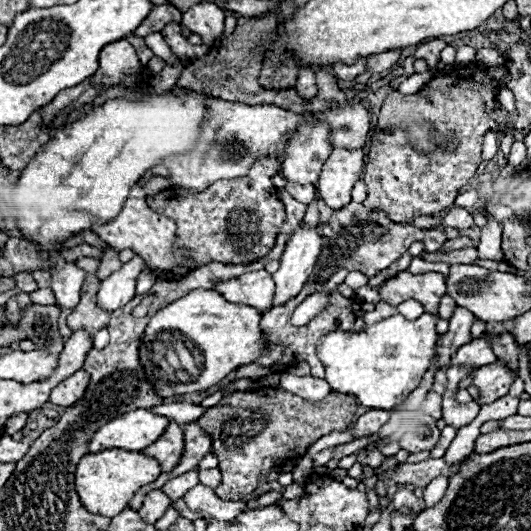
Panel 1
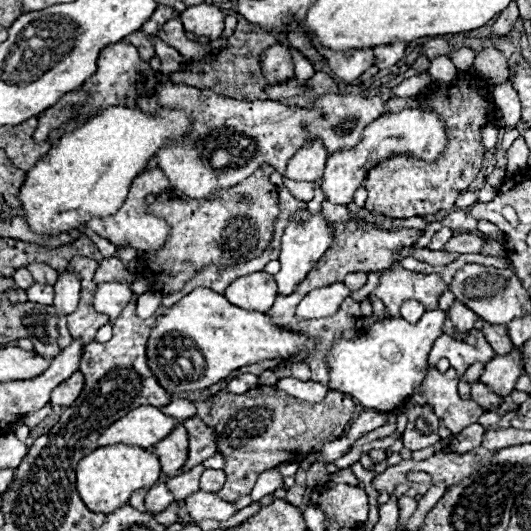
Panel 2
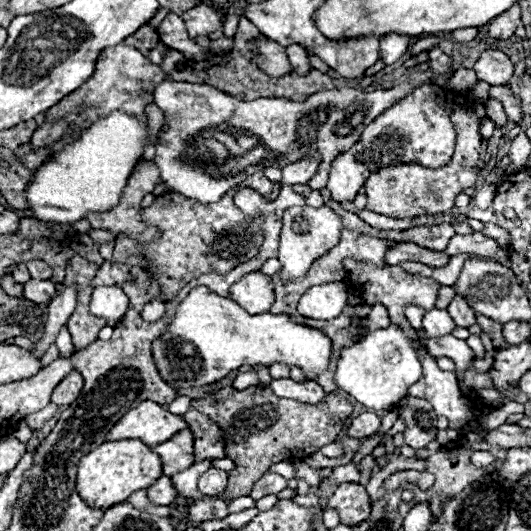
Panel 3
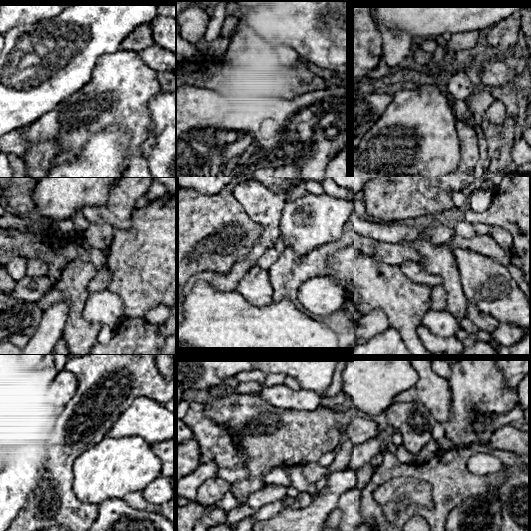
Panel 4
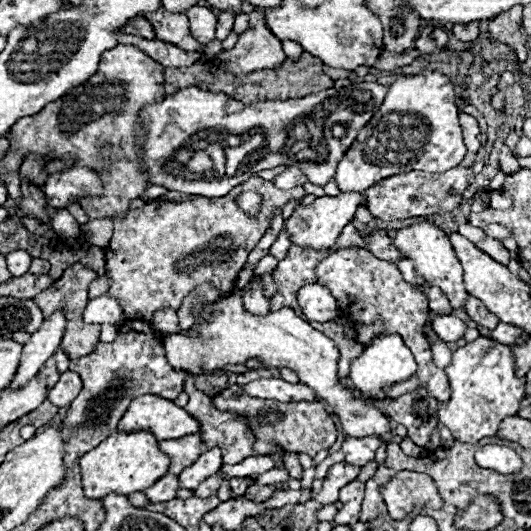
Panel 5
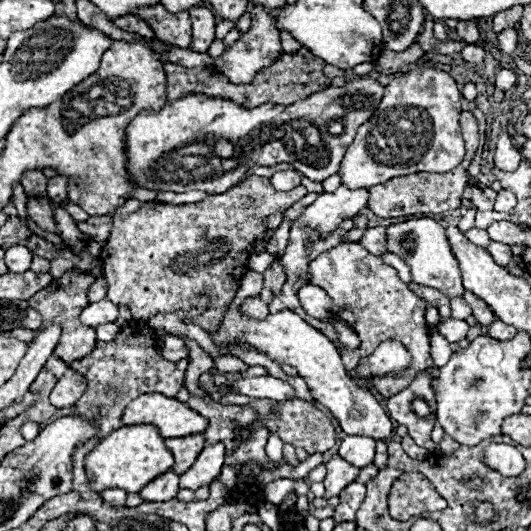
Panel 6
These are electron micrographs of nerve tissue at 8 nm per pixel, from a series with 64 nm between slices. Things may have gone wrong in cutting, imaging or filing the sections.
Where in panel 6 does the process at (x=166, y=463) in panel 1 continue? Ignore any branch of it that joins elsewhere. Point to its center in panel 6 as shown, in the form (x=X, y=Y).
(x=188, y=448)

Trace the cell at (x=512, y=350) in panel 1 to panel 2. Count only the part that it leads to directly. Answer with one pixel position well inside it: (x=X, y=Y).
(x=497, y=335)

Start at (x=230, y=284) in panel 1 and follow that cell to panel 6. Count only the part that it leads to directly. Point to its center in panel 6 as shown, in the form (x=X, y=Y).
(x=253, y=308)

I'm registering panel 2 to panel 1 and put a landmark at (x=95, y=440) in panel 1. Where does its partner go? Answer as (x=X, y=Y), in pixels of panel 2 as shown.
(x=95, y=440)

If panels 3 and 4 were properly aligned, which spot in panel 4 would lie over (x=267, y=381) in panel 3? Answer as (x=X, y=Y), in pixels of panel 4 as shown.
(x=267, y=388)

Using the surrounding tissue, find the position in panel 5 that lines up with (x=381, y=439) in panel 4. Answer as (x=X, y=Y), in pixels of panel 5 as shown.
(x=385, y=432)

